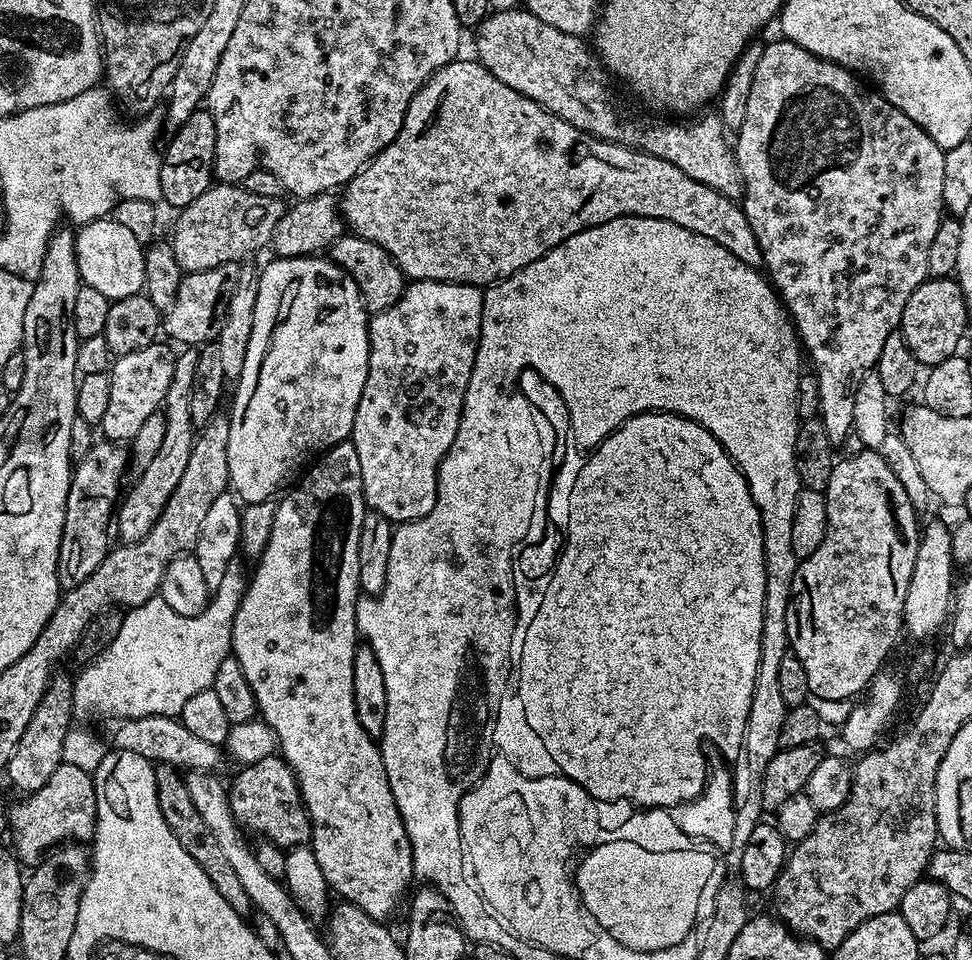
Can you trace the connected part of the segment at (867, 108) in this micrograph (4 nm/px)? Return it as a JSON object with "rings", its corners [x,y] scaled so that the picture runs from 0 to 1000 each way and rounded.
{"rings":[[[799,40],[795,46],[787,45],[784,60],[780,60],[780,73],[776,73],[776,90],[772,90],[772,106],[767,106],[765,126],[761,136],[755,142],[757,172],[761,174],[765,186],[763,216],[772,231],[772,240],[776,240],[776,248],[780,248],[780,256],[784,260],[785,282],[798,301],[830,374],[832,371],[836,381],[841,383],[837,391],[842,398],[844,416],[842,435],[846,444],[850,444],[852,459],[857,465],[864,465],[871,456],[872,449],[878,449],[878,409],[884,404],[891,388],[902,382],[912,352],[925,343],[928,323],[936,306],[940,306],[942,299],[956,291],[953,265],[957,265],[957,252],[961,252],[961,243],[965,241],[971,217],[969,173],[972,155],[966,154],[961,144],[953,140],[953,135],[932,123],[932,119],[928,119],[928,115],[919,110],[904,95],[896,91],[888,92],[884,85],[886,86],[871,71],[847,63],[817,44]]]}

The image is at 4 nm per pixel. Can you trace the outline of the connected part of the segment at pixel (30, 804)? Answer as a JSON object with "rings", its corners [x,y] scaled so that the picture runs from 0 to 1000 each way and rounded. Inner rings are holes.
{"rings":[[[63,795],[51,806],[45,819],[37,825],[30,825],[17,838],[8,843],[8,860],[10,864],[11,882],[22,901],[36,902],[50,885],[57,884],[63,877],[91,877],[99,863],[99,819],[96,809],[88,802],[80,802],[80,798]]]}

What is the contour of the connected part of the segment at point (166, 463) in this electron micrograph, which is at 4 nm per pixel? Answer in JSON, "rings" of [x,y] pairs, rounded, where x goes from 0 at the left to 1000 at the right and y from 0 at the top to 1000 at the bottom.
{"rings":[[[193,360],[182,370],[179,381],[179,394],[177,395],[177,405],[171,410],[167,428],[170,433],[171,452],[167,459],[167,465],[163,468],[163,473],[154,479],[148,491],[142,496],[141,504],[131,513],[122,522],[121,532],[118,534],[117,554],[123,557],[123,567],[137,567],[146,560],[163,544],[179,506],[183,506],[183,498],[187,498],[187,490],[191,490],[191,481],[195,477],[195,469],[200,457],[200,446],[198,450],[198,428],[199,422],[195,420],[194,405],[189,405],[189,399],[201,397],[204,391],[204,380],[206,368],[201,361]]]}

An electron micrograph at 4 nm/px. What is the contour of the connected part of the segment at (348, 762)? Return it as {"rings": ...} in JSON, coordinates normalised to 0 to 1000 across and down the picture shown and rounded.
{"rings":[[[361,457],[344,463],[332,472],[333,475],[321,489],[303,501],[305,508],[297,507],[287,518],[283,526],[281,544],[278,548],[276,564],[262,584],[263,593],[259,596],[259,605],[251,617],[251,622],[243,629],[243,639],[239,642],[239,678],[245,694],[249,694],[249,702],[253,702],[253,710],[257,710],[257,719],[261,719],[263,741],[266,749],[274,751],[284,767],[287,786],[300,800],[305,814],[309,817],[309,829],[313,833],[313,843],[321,854],[321,873],[319,881],[323,885],[323,894],[327,894],[327,902],[331,902],[331,910],[335,915],[338,926],[346,929],[359,942],[368,943],[379,954],[392,960],[407,946],[412,936],[417,936],[421,928],[420,916],[425,916],[424,882],[414,860],[414,852],[409,848],[409,840],[405,835],[405,827],[401,823],[401,815],[397,810],[395,795],[391,789],[388,772],[372,760],[368,752],[368,744],[364,735],[364,685],[368,674],[368,657],[366,655],[366,625],[371,616],[369,608],[369,552],[377,534],[374,507],[372,506],[372,485],[368,485],[368,469],[364,469]]]}

